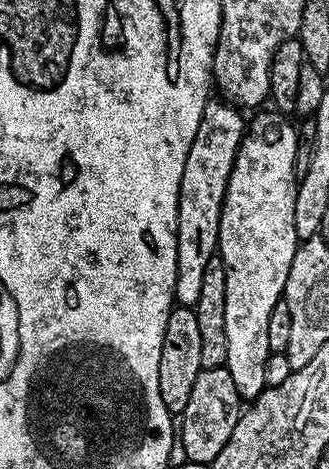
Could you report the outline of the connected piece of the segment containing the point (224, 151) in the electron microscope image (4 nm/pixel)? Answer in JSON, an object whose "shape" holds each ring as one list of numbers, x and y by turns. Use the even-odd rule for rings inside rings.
{"shape":[[210,101,205,105,194,145,190,145,190,153,186,157,186,169,182,173,176,222,178,265,174,292,175,302,182,307,195,308,198,297,202,297,202,277,206,273,206,265,210,265,218,251,218,229,226,185,246,130,246,119,240,116,243,114,233,104,219,102]]}

